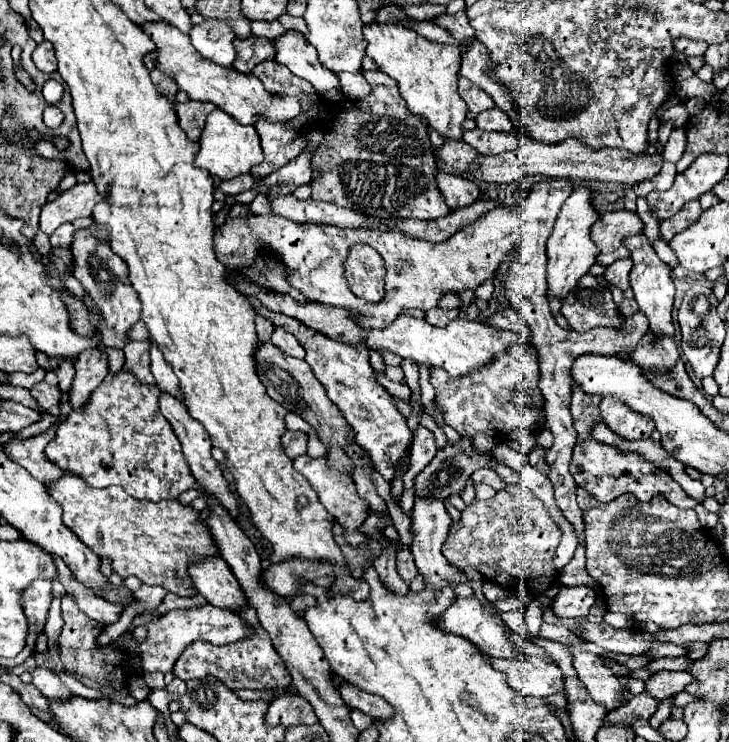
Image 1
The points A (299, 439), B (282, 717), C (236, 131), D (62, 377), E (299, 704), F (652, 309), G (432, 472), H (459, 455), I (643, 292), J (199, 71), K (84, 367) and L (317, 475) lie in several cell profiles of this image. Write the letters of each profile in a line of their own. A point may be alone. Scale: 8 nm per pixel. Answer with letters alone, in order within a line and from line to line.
A
B E
C
D
F I
G H
J
K
L

